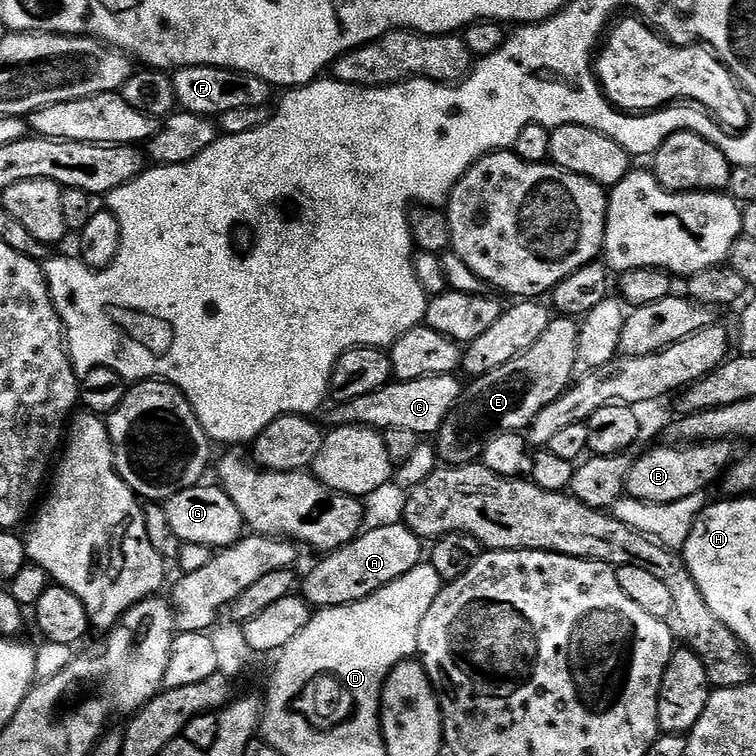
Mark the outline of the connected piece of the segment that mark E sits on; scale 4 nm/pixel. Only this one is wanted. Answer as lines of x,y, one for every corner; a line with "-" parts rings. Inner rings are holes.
557,315
530,350
522,350
522,354
498,366
498,370
475,377
469,383
472,385
461,391
460,401
435,434
434,443
441,461
448,466
471,464
483,457
488,440
499,432
523,433
533,418
573,383
579,333
580,326
575,319

